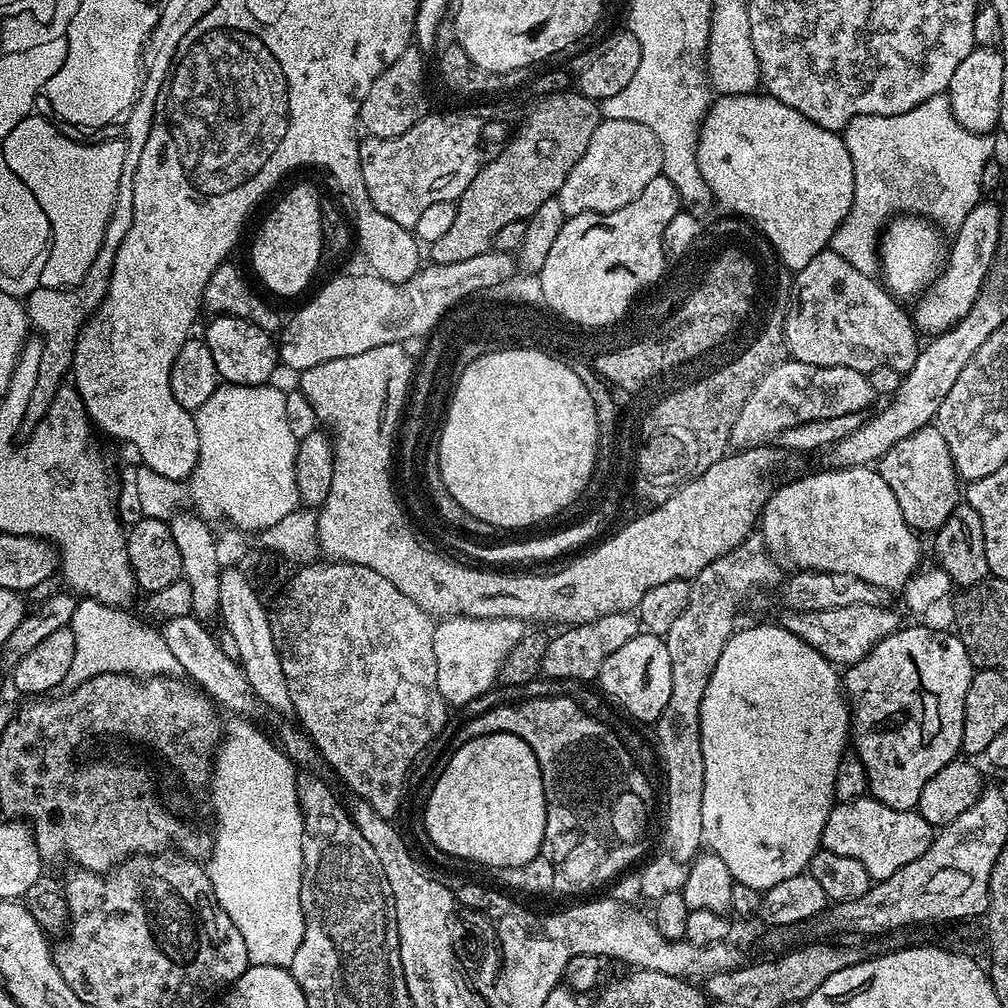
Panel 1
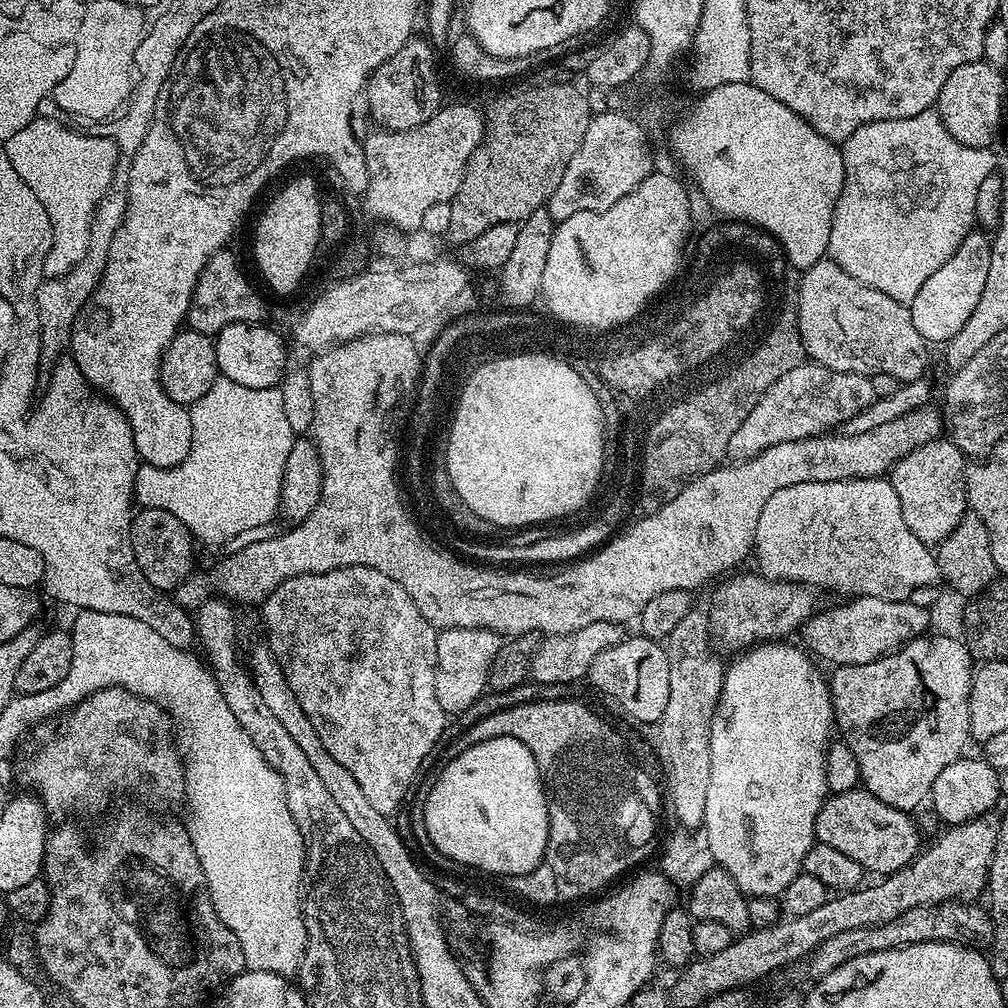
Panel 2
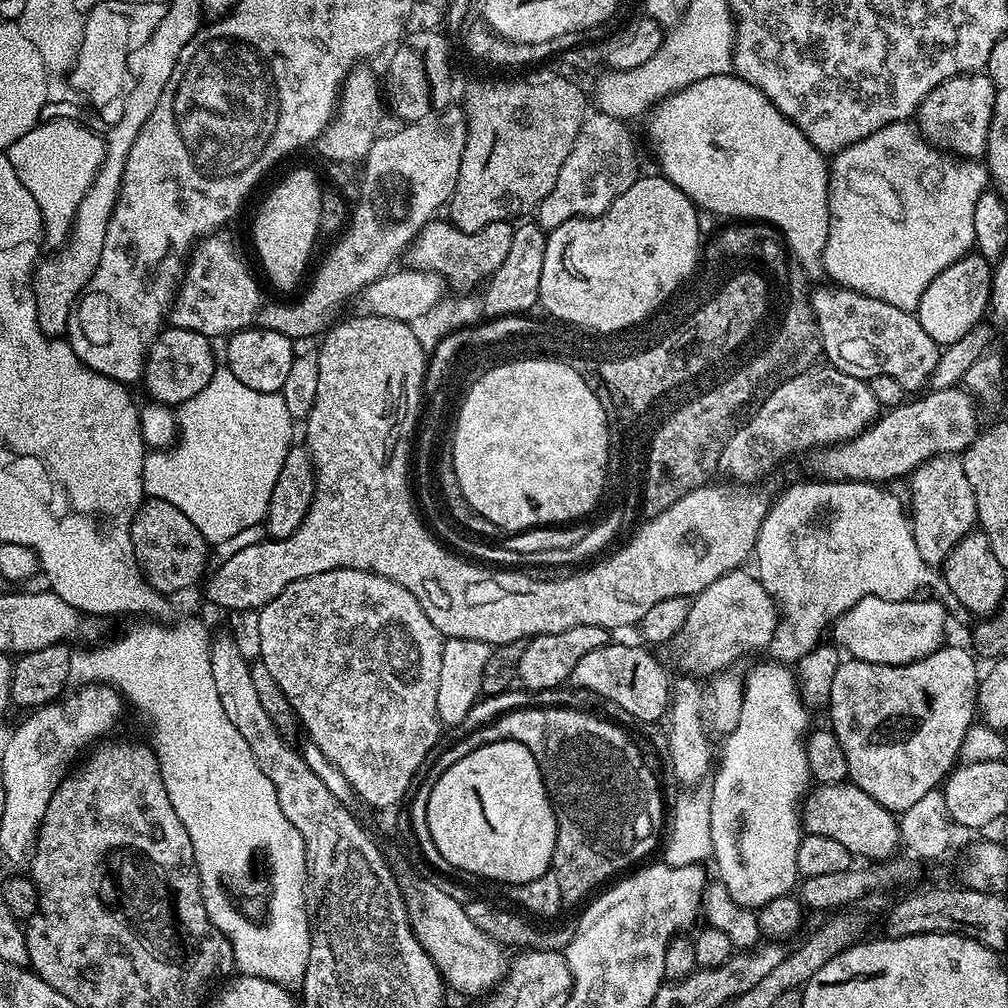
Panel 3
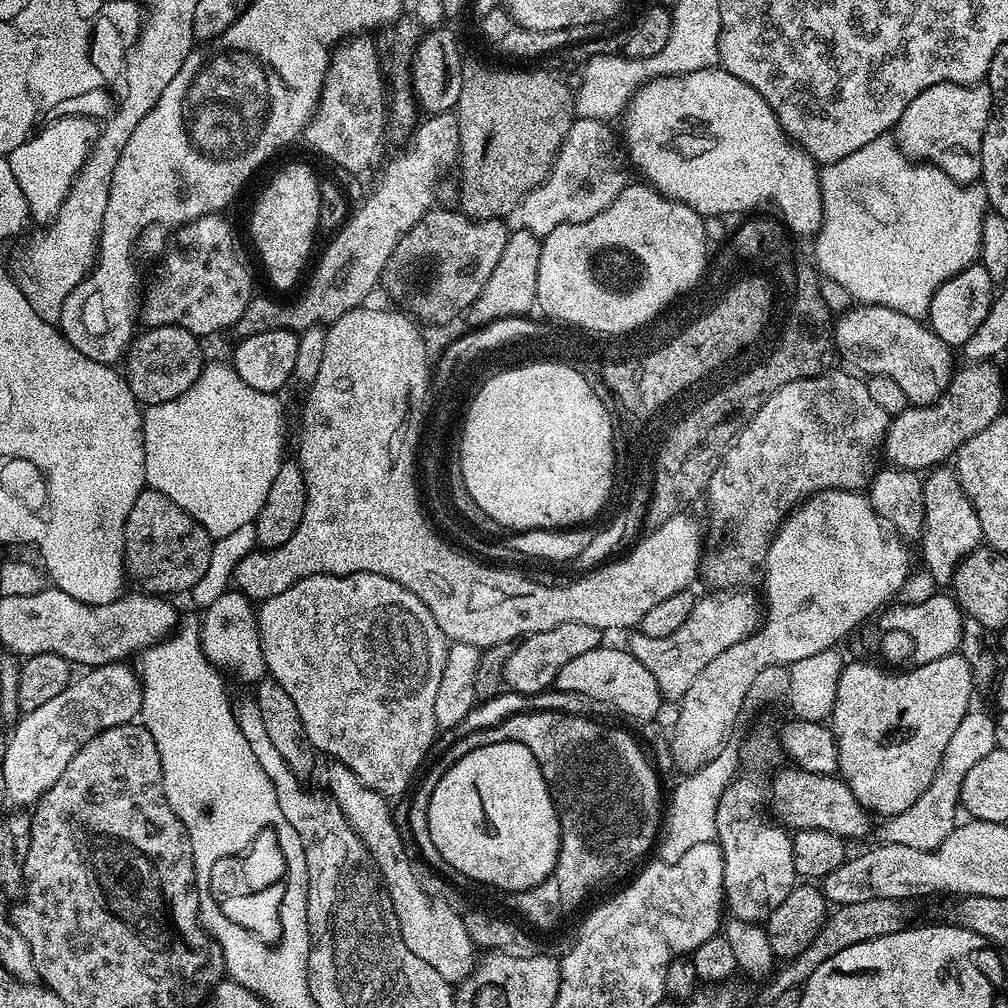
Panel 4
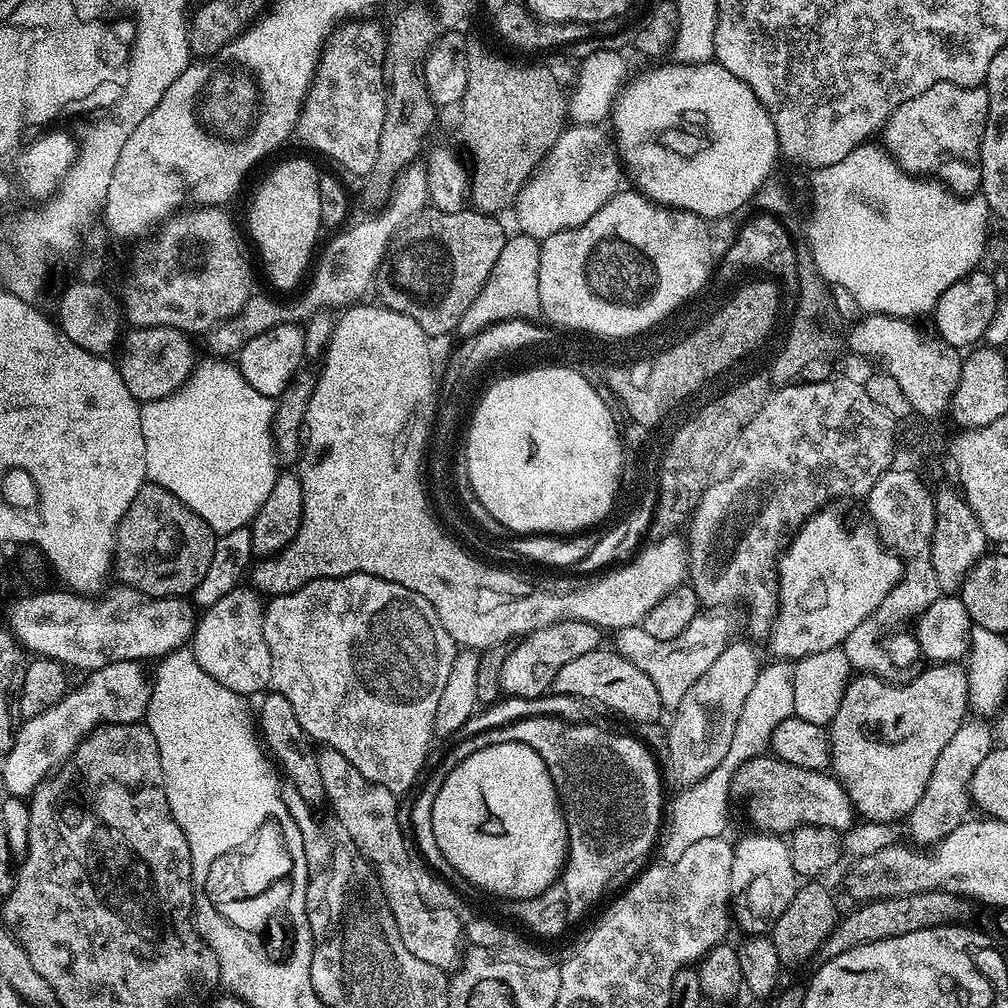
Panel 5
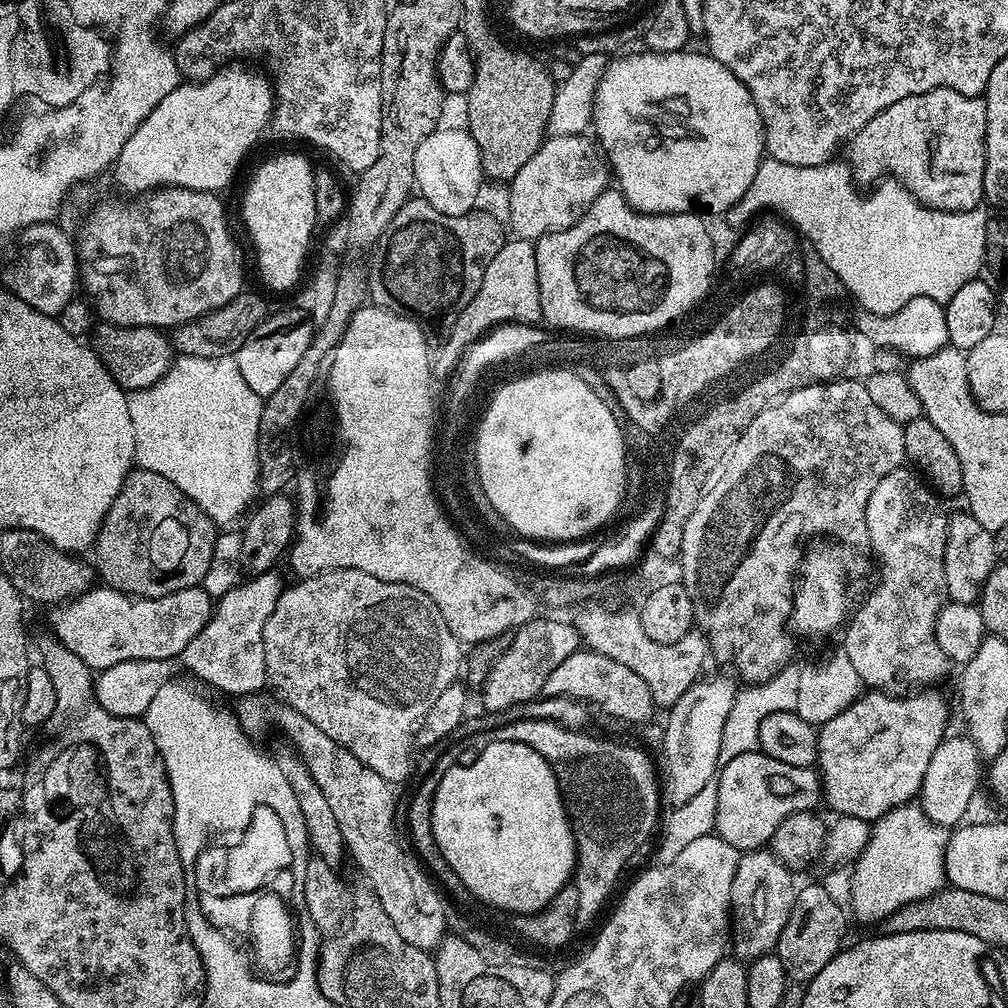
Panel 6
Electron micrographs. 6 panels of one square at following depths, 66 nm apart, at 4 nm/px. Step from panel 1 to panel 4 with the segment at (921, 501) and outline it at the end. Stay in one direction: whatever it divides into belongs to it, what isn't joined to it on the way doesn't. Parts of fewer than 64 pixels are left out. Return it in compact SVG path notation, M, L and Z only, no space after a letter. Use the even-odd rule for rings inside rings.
M937 466L927 473L924 483L925 522L918 540L924 554L923 567L936 586L951 585L960 565L975 548L981 547L984 535L978 514L960 477L948 466Z

